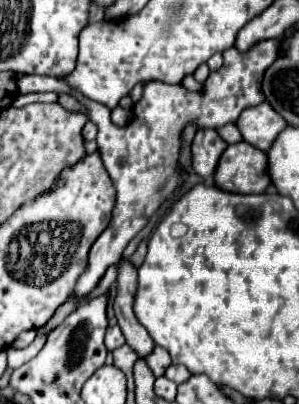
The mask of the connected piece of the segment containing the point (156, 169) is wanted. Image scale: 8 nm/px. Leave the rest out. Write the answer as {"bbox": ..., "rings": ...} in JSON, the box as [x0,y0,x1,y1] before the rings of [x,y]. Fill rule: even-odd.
{"bbox":[65,37,283,295],"rings":[[[283,37],[257,41],[249,49],[249,53],[241,53],[237,47],[229,47],[223,53],[223,67],[209,73],[201,91],[189,91],[183,83],[169,85],[163,81],[147,81],[141,99],[133,105],[133,119],[125,127],[115,127],[111,123],[107,105],[91,101],[65,83],[65,93],[73,95],[81,103],[81,107],[87,109],[87,117],[99,129],[97,145],[101,151],[101,159],[113,181],[113,187],[117,189],[111,223],[93,243],[87,271],[83,273],[81,281],[77,281],[77,289],[73,295],[87,295],[99,283],[107,267],[115,265],[121,259],[127,243],[149,223],[149,219],[175,193],[175,189],[185,183],[185,175],[181,175],[179,171],[179,155],[185,127],[195,125],[197,129],[219,129],[227,123],[235,123],[243,109],[261,105],[265,101],[261,81],[269,65],[277,61],[283,43],[281,39]]]}

